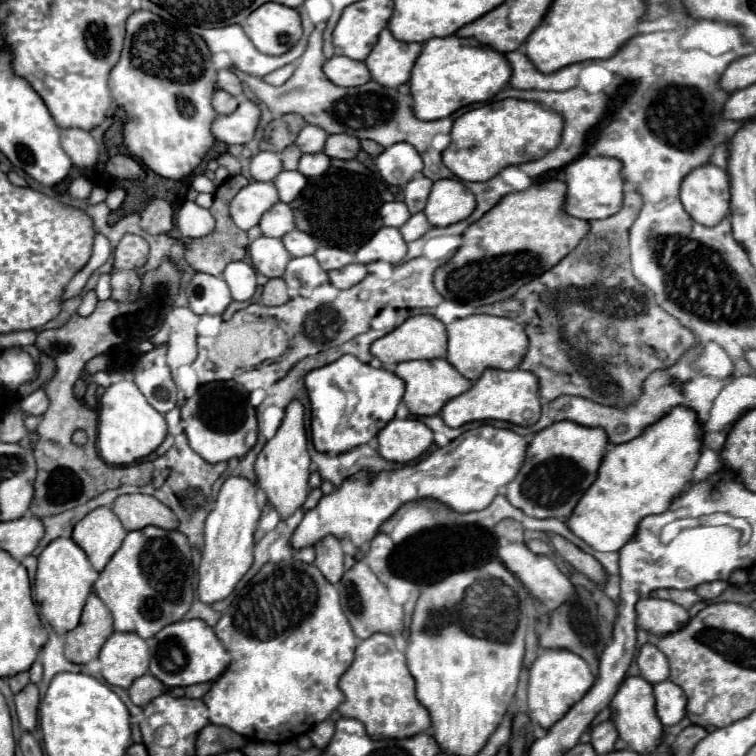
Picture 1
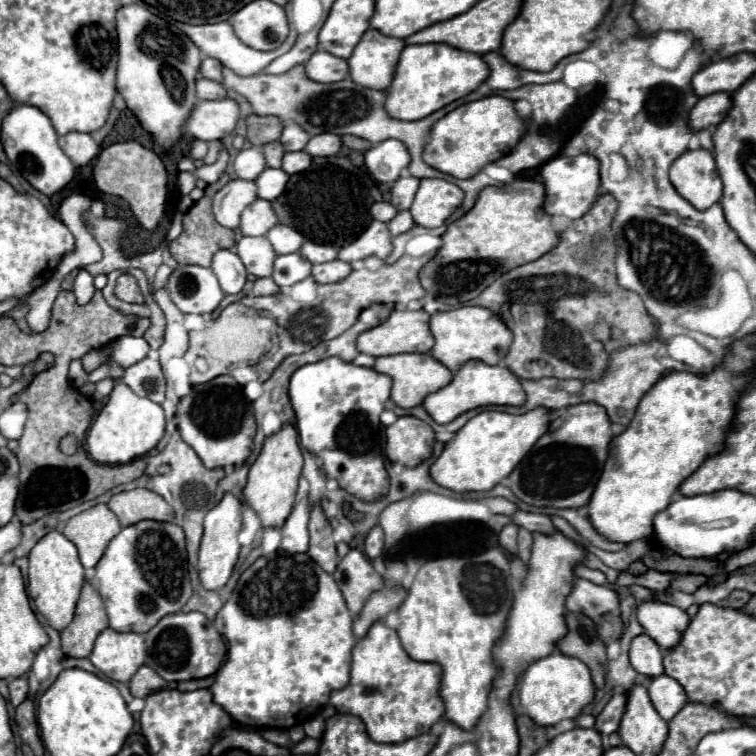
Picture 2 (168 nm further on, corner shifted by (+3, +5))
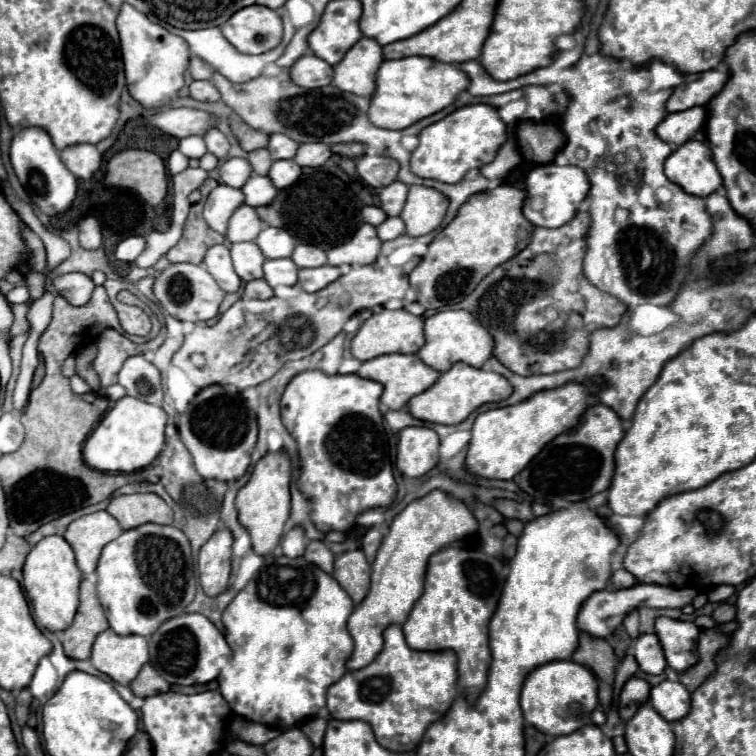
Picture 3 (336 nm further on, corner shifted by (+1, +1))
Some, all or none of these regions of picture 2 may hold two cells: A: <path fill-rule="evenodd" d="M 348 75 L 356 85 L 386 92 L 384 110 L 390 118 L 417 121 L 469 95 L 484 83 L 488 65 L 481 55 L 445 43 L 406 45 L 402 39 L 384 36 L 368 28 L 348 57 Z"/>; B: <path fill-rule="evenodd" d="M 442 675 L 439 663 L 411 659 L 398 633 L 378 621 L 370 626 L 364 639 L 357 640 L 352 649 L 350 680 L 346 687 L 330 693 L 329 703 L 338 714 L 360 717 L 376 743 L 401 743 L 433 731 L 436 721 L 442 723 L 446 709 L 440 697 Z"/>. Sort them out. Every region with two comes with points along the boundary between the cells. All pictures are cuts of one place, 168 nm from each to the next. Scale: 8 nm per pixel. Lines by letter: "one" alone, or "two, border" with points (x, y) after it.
A: two, border (406, 45), (399, 53), (386, 91)
B: one

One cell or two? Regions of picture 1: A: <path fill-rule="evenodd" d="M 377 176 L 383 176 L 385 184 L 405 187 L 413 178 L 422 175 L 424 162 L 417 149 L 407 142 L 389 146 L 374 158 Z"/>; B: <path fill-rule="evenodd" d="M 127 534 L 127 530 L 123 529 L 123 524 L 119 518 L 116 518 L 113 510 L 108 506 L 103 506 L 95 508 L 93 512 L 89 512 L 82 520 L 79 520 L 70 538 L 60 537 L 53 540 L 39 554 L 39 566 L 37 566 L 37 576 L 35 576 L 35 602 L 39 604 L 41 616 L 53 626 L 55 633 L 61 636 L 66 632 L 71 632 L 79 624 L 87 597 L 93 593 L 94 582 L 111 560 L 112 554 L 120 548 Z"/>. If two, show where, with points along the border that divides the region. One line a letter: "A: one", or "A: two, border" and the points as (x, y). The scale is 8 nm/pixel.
A: one
B: two, border (70, 536), (85, 555), (98, 573)

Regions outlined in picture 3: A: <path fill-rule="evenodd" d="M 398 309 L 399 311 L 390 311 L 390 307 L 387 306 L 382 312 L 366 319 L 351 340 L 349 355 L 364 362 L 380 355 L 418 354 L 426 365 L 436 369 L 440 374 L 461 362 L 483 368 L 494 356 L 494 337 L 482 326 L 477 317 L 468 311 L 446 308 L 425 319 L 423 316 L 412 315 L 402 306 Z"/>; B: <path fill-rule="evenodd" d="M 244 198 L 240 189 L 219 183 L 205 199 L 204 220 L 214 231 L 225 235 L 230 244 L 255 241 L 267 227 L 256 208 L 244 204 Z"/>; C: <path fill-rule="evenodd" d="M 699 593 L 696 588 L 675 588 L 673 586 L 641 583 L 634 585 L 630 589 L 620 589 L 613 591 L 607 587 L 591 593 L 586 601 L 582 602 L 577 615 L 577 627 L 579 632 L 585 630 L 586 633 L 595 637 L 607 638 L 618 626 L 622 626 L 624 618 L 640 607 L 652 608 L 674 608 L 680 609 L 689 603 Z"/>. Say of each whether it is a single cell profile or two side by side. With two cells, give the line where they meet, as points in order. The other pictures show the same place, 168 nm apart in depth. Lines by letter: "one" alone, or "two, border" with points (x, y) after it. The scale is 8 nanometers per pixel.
A: two, border (425, 319), (422, 325), (425, 342), (417, 351), (418, 353)
B: two, border (243, 204), (229, 218), (225, 234)
C: one

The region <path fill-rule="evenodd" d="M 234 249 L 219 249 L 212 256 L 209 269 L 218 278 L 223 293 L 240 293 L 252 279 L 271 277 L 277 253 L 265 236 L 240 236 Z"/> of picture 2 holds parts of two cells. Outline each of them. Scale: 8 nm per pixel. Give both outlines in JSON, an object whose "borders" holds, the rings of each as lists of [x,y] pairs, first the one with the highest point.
{"borders":[[[[240,236],[234,250],[246,269],[248,276],[255,278],[271,277],[277,253],[265,236]]],[[[219,249],[212,256],[209,269],[218,278],[223,293],[232,295],[240,293],[249,281],[246,269],[234,249]]]]}

